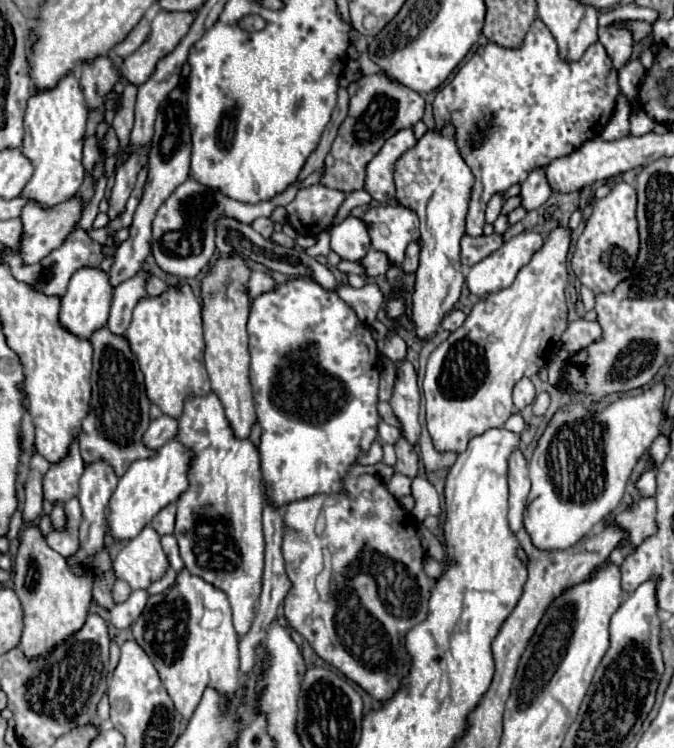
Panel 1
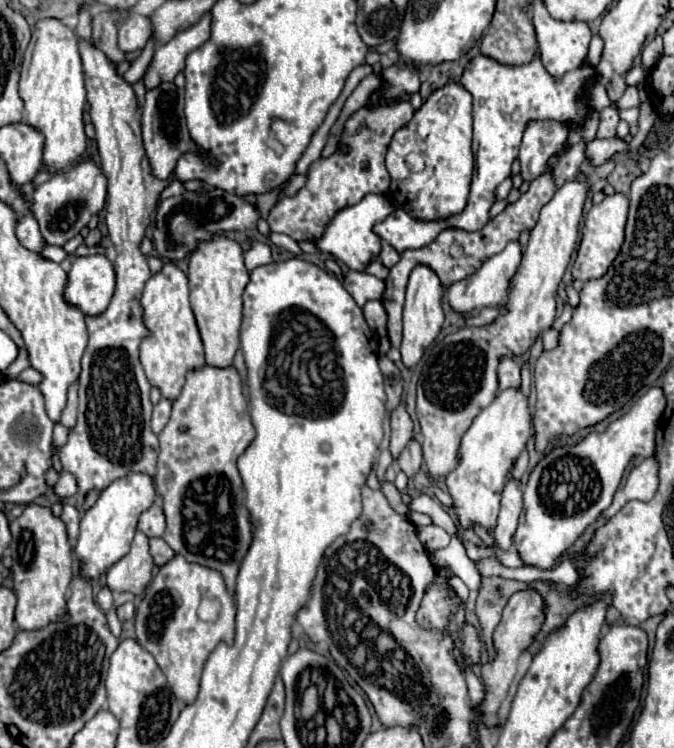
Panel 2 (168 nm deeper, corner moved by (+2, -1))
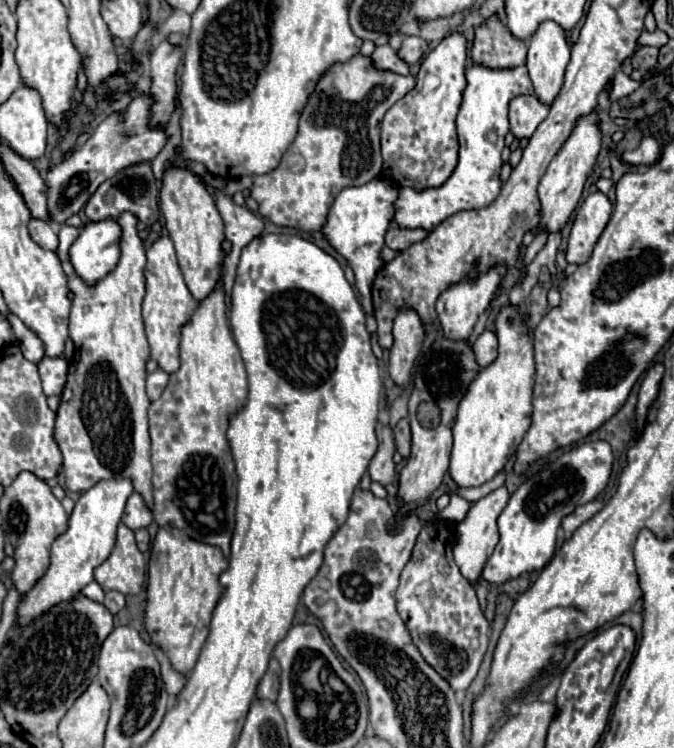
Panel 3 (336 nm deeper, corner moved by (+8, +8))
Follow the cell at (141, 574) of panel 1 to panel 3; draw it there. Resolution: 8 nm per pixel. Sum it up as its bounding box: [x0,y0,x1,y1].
[94,525,146,595]

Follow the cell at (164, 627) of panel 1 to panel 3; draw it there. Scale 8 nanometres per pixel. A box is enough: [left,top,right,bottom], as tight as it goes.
[144,525,228,675]

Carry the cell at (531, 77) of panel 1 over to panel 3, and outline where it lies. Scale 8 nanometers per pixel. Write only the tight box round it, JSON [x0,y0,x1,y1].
[396,65,532,229]

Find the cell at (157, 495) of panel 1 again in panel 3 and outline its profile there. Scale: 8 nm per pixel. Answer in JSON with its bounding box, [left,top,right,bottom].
[14,479,132,627]

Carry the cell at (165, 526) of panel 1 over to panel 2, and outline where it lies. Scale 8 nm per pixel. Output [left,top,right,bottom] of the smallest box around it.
[138,502,166,538]

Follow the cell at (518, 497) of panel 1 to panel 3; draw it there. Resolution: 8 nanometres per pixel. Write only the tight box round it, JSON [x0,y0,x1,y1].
[454,487,510,585]

